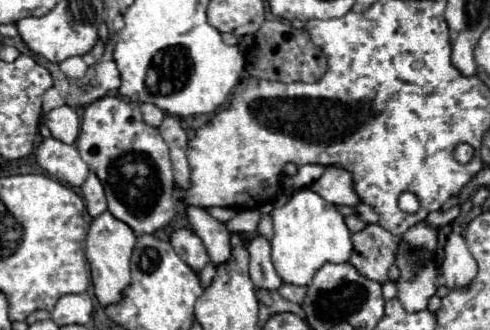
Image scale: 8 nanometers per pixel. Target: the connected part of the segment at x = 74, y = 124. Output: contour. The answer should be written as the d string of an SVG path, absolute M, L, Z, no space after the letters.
M61 105L61 107L55 107L53 111L47 113L45 125L49 127L49 131L55 139L59 139L63 143L75 143L81 123L79 123L79 117L73 107Z

